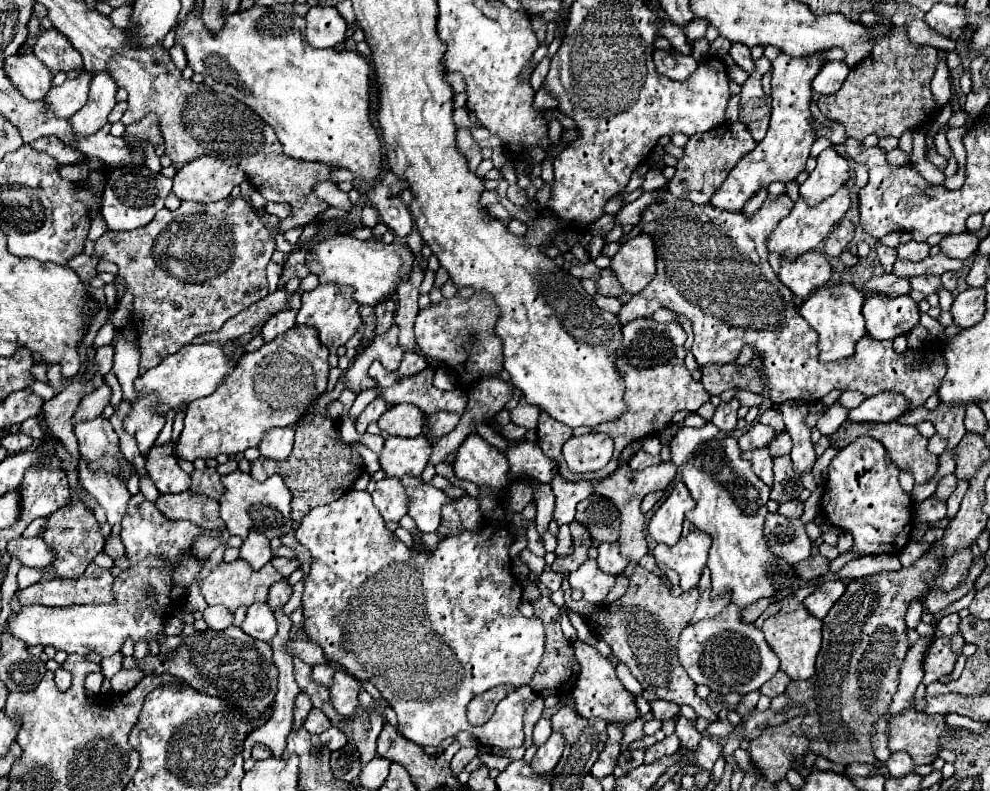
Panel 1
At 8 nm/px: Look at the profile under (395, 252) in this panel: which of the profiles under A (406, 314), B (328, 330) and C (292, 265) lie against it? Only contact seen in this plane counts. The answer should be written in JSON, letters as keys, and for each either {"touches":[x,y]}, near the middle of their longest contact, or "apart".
{"A":{"touches":[408,278]},"B":{"touches":[334,283]},"C":{"touches":[306,260]}}

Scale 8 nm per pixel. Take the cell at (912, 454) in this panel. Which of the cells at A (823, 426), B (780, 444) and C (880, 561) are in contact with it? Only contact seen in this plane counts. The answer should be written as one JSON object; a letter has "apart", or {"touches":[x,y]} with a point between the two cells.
{"A":{"touches":[838,428]},"B":"apart","C":"apart"}

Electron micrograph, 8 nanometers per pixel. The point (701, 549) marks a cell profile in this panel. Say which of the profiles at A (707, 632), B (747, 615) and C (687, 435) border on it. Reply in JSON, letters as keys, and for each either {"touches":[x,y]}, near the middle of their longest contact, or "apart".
{"A":"apart","B":"apart","C":"apart"}

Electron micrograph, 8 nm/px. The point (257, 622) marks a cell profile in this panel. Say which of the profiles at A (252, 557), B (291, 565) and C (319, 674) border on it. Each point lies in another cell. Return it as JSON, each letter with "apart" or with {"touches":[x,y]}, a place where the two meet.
{"A":"apart","B":"apart","C":"apart"}

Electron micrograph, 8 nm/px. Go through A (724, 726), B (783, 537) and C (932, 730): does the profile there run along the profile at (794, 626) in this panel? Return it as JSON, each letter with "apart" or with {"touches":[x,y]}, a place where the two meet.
{"A":"apart","B":"apart","C":"apart"}

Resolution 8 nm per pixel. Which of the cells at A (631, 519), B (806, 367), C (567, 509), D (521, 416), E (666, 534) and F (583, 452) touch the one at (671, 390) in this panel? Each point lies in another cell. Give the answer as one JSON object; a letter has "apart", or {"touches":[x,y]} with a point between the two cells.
{"A":{"touches":[608,476]},"B":{"touches":[634,320]},"C":{"touches":[574,481]},"D":{"touches":[538,419]},"E":"apart","F":{"touches":[594,470]}}

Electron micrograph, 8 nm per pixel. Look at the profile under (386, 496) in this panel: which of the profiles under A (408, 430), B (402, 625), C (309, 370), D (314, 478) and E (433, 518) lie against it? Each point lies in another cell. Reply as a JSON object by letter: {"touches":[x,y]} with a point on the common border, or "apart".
{"A":"apart","B":{"touches":[377,508]},"C":"apart","D":"apart","E":{"touches":[409,499]}}

